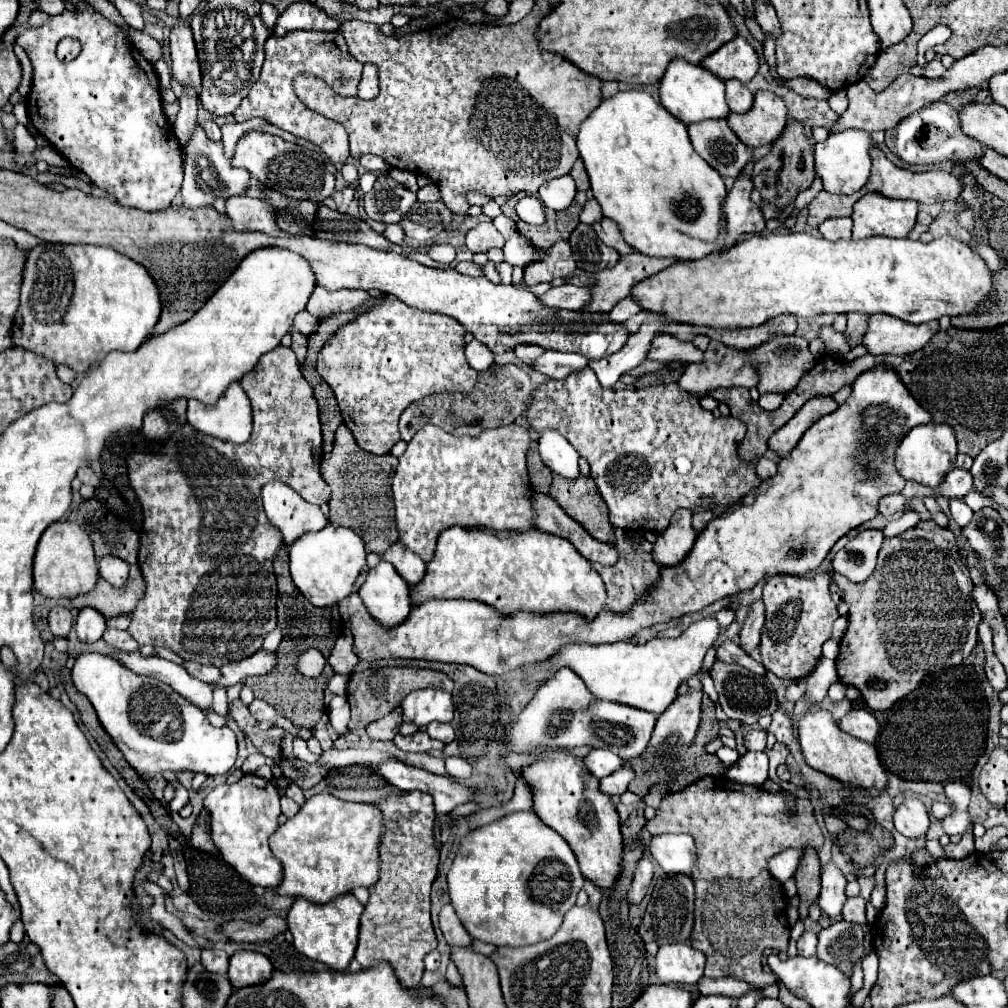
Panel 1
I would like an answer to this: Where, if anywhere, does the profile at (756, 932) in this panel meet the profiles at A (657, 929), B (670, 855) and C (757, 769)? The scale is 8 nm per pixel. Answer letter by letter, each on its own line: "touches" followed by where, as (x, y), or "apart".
A: touches (692, 926)
B: touches (673, 833)
C: touches (742, 782)

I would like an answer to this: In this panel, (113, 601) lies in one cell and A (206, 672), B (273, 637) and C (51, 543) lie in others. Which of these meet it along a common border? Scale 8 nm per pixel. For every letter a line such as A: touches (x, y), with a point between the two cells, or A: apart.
A: apart
B: apart
C: touches (86, 592)

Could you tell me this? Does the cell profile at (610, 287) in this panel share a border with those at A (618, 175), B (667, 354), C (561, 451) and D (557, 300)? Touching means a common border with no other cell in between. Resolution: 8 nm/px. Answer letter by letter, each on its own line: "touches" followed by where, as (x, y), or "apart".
A: touches (654, 256)
B: apart
C: apart
D: touches (589, 298)

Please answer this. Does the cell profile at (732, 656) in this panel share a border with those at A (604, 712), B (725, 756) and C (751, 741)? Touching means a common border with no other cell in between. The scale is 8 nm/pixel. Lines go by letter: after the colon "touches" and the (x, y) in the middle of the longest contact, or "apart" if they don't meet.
A: apart
B: apart
C: apart

